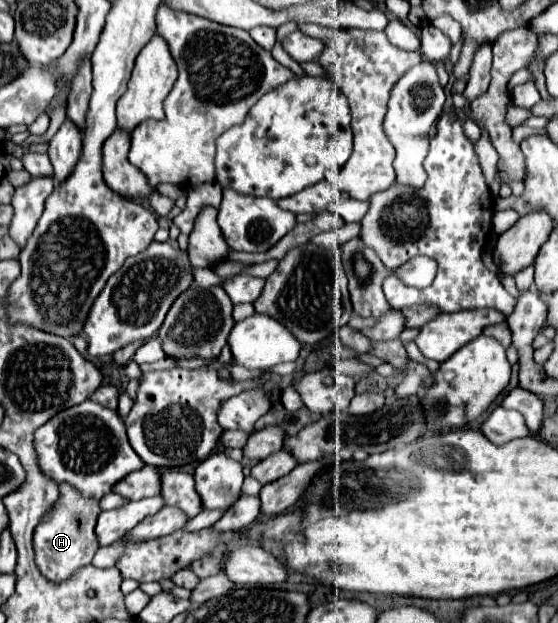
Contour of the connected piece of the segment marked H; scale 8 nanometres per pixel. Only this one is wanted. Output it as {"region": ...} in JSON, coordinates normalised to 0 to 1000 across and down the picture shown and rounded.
{"region":[[[109,778],[109,801],[99,817],[91,817],[70,846],[63,849],[59,875],[63,875],[63,904],[70,917],[91,929],[91,933],[113,933],[124,923],[131,923],[142,910],[163,907],[163,897],[174,884],[174,865],[170,865],[170,836],[181,820],[174,801],[152,801],[124,778]]]}

